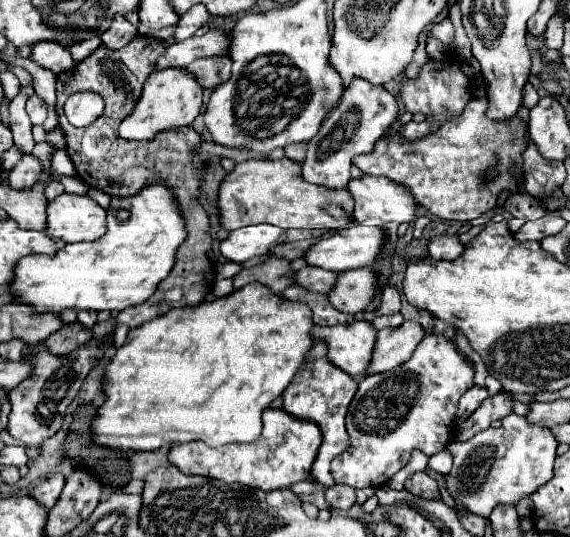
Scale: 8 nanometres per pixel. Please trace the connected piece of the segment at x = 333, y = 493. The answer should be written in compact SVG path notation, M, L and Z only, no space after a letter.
M337 484L337 486L325 490L325 500L327 500L327 504L329 504L331 508L349 510L349 508L355 504L355 500L357 500L357 488Z

